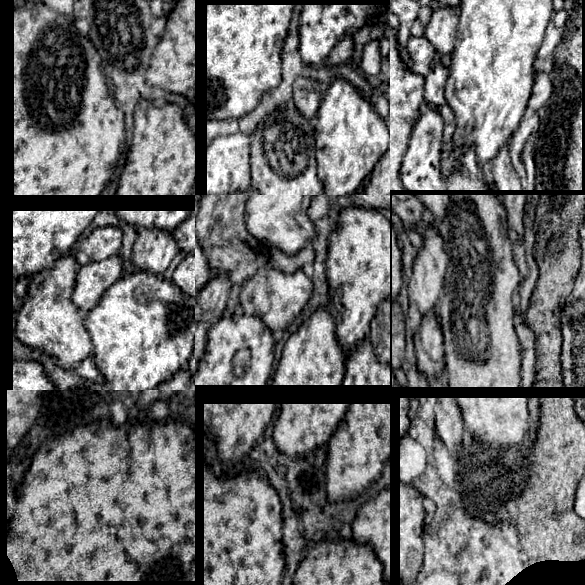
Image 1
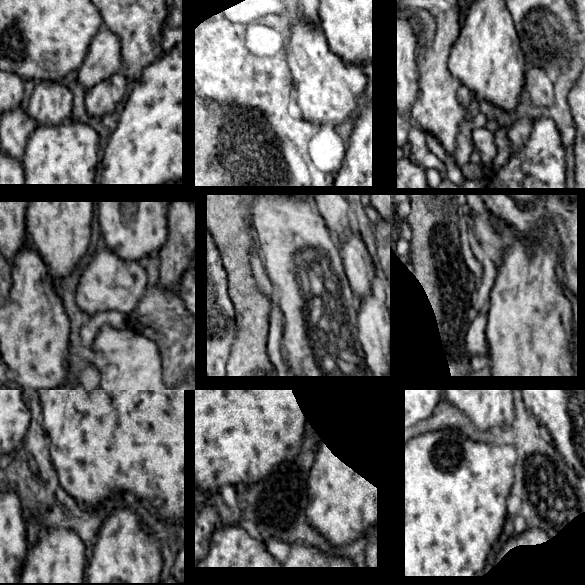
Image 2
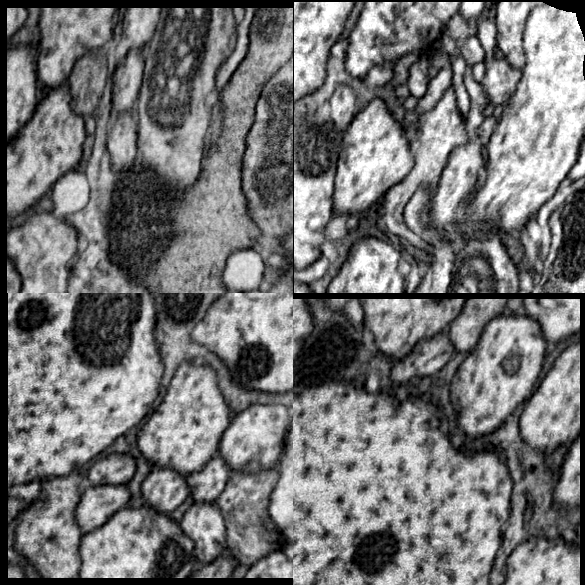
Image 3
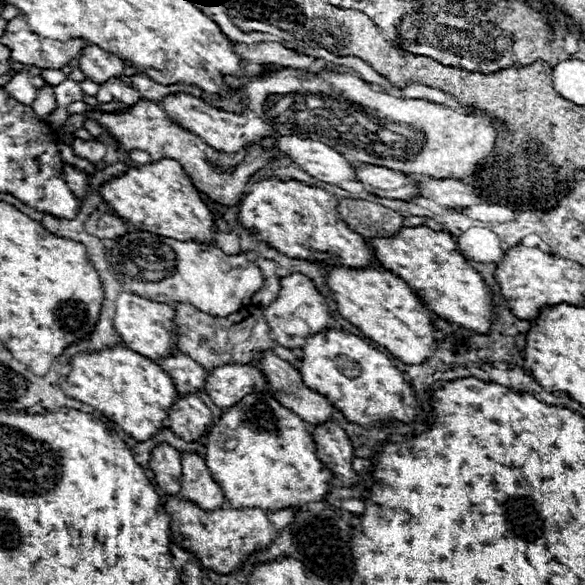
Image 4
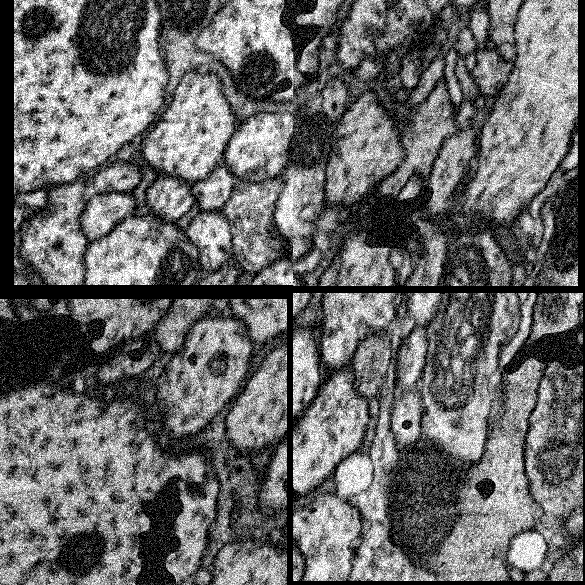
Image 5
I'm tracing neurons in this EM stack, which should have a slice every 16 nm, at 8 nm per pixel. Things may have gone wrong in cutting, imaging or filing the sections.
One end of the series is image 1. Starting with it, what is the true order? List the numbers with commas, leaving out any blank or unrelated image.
1, 4, 2, 3, 5

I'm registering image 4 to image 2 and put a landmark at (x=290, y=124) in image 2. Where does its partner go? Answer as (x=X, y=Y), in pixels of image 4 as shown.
(x=523, y=229)

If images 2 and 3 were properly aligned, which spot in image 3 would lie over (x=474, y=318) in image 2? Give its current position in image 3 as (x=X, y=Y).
(x=580, y=179)

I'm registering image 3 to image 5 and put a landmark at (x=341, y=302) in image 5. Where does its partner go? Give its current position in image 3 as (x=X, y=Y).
(x=57, y=22)

